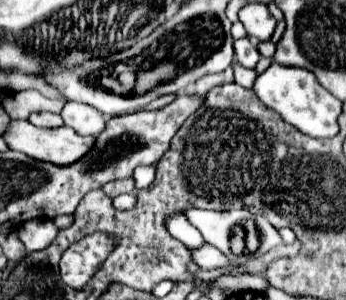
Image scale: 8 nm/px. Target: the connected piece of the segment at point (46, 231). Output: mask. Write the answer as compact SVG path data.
M32 219L30 223L24 223L18 229L20 241L24 243L28 253L48 247L54 241L56 233L58 233L58 227L50 219Z

